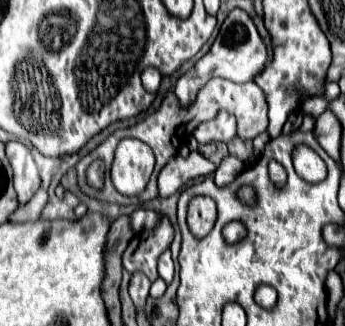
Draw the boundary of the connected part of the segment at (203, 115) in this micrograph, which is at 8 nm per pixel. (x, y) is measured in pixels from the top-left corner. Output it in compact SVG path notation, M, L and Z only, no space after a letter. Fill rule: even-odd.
M210 79L196 95L196 101L190 103L188 107L182 107L174 89L170 89L158 111L154 111L152 115L146 115L146 119L142 119L140 123L136 123L134 127L126 127L126 129L116 129L104 143L100 143L94 151L90 151L86 157L82 157L78 163L76 163L76 181L78 181L78 187L84 195L92 197L92 199L98 199L98 201L106 201L106 203L112 203L112 199L108 199L108 177L110 177L110 163L112 163L112 157L114 157L114 149L118 145L118 141L122 137L136 137L140 141L144 141L152 151L154 151L155 159L158 161L168 161L176 155L178 151L178 143L184 141L184 137L192 135L194 129L200 125L200 123L206 123L206 121L212 121L216 117L216 111L218 109L226 109L230 115L236 117L236 135L244 141L248 139L254 139L258 137L260 133L266 131L268 127L268 103L266 103L266 95L264 91L256 85L256 83L232 83L232 81L226 81L226 79ZM94 157L100 157L104 159L106 163L106 185L104 185L104 191L94 191L90 189L86 183L84 183L84 171L86 167L92 163Z

